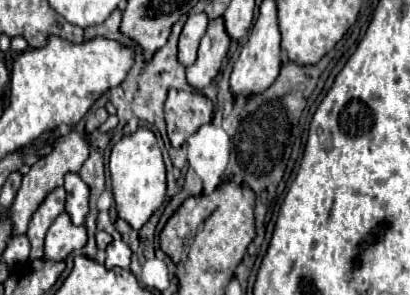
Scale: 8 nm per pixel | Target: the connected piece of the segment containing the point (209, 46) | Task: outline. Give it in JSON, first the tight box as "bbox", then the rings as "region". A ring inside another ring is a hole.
{"bbox":[187,16,231,88],"region":[[[219,16],[213,22],[209,22],[209,28],[201,38],[199,56],[195,64],[187,68],[187,82],[191,82],[191,86],[195,88],[205,88],[217,76],[221,62],[227,56],[229,44],[231,38],[225,30],[225,20],[223,16]]]}

